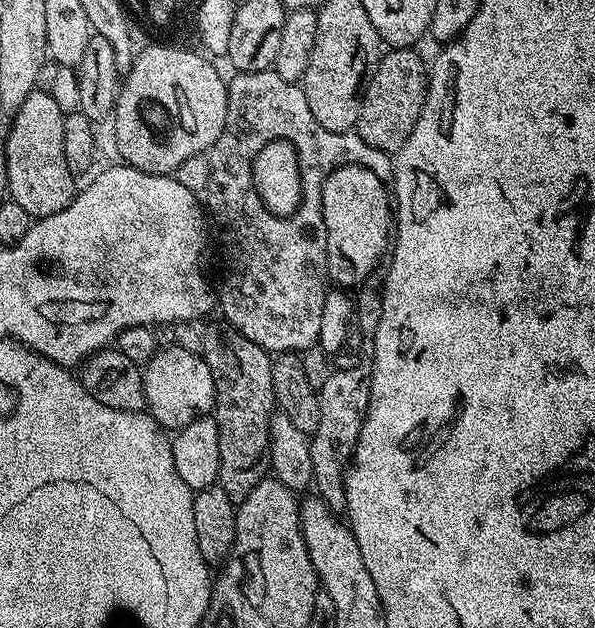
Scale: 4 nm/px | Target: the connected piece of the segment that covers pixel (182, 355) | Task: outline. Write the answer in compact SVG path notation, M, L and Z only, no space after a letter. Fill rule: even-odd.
M176 345L158 350L152 355L141 372L141 381L145 390L145 406L147 414L163 429L180 429L191 421L208 416L214 410L215 381L211 381L211 369L207 369L207 361L195 353L187 353L187 349Z

